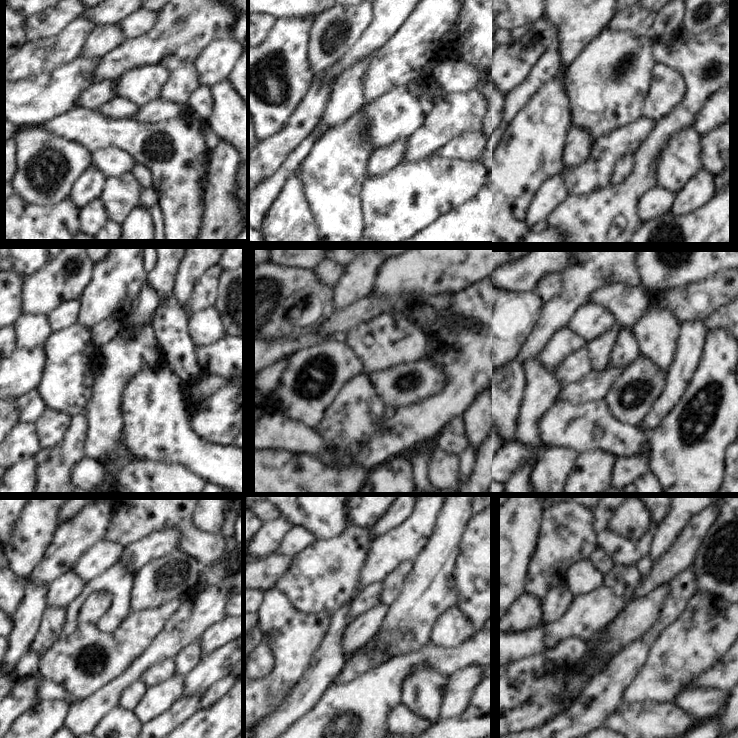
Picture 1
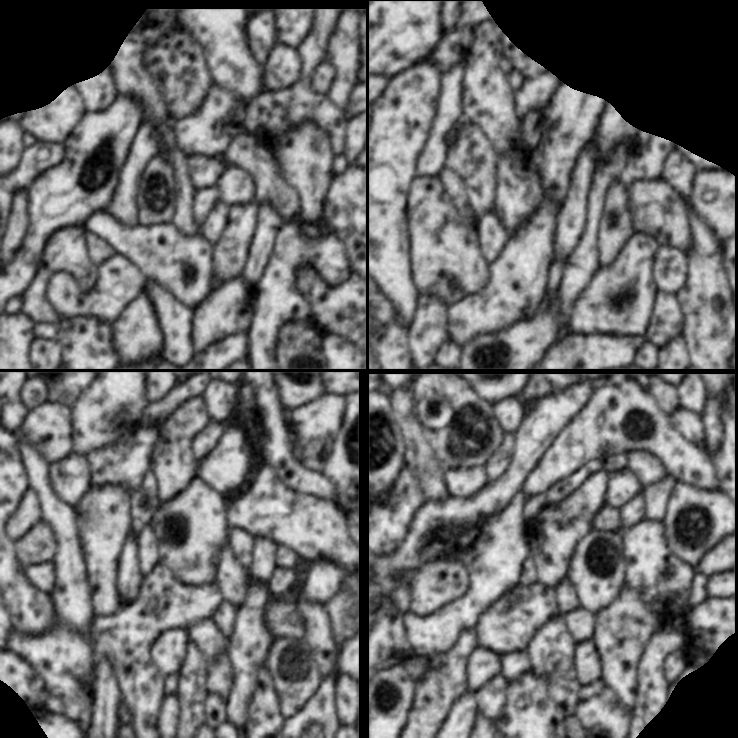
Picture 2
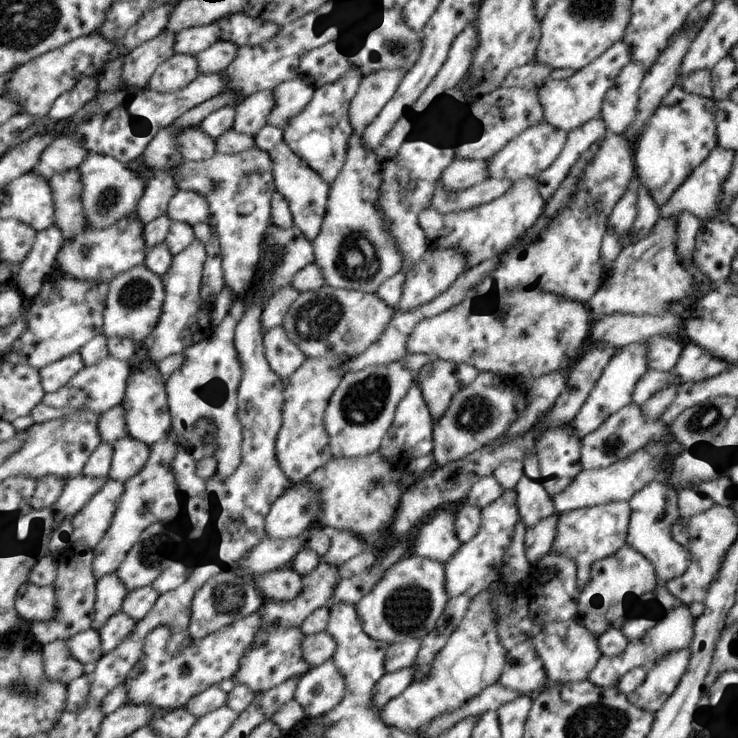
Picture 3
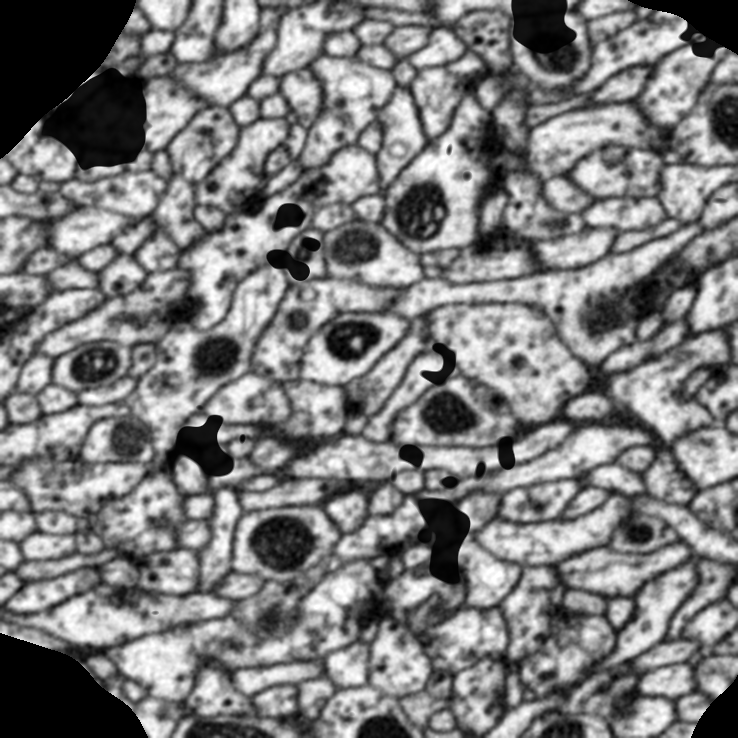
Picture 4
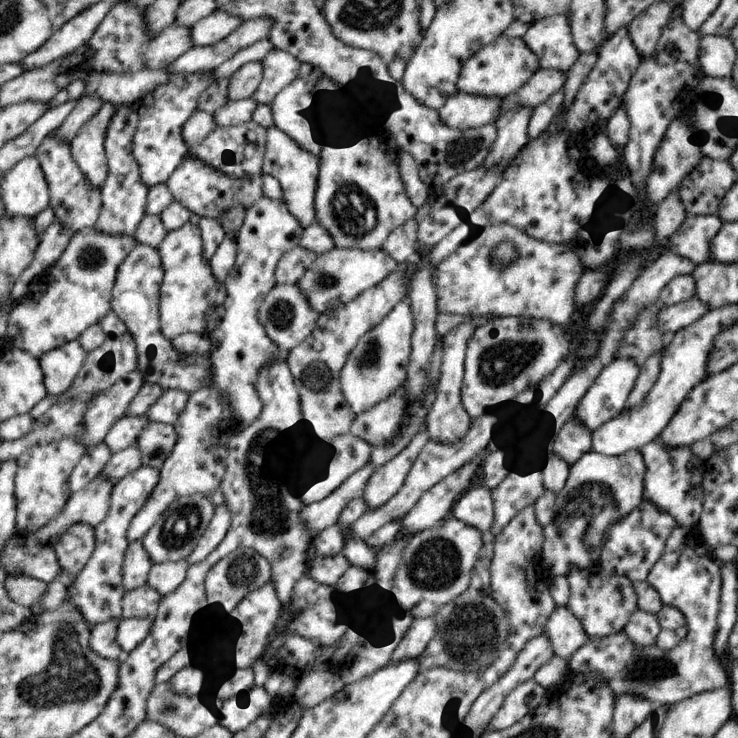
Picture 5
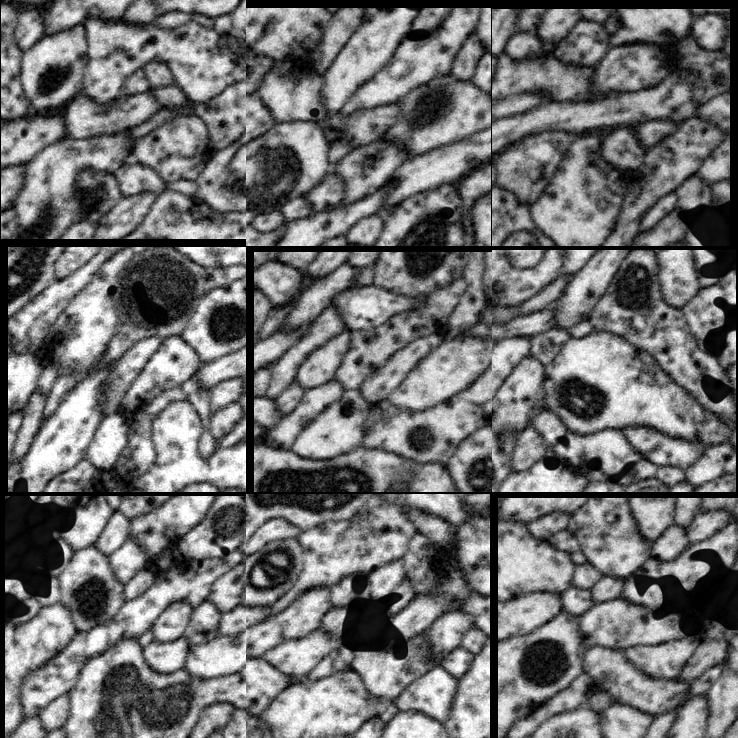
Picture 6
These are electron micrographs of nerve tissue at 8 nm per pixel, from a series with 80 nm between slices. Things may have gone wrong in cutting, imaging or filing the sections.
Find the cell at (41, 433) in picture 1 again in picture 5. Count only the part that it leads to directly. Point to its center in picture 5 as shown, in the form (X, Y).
(156, 442)

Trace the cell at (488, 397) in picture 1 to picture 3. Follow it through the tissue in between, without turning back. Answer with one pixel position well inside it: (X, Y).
(535, 503)

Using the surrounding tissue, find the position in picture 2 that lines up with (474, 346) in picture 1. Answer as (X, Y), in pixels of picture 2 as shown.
(299, 302)

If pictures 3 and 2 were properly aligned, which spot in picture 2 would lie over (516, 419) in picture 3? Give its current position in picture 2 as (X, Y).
(269, 336)

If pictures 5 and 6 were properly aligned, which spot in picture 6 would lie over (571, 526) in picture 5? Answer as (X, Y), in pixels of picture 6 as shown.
(255, 193)

